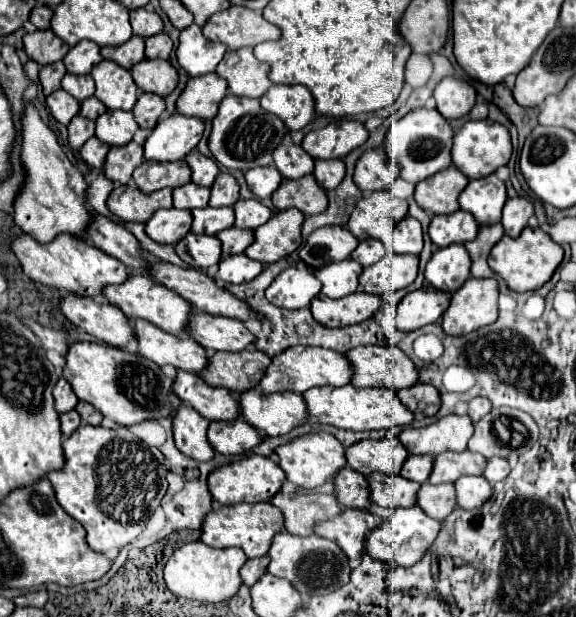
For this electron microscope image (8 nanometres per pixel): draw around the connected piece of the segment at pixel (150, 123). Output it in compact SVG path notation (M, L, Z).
M141 94L135 108L133 108L133 114L135 114L135 120L141 128L155 128L159 116L163 114L165 110L165 100L157 94Z

